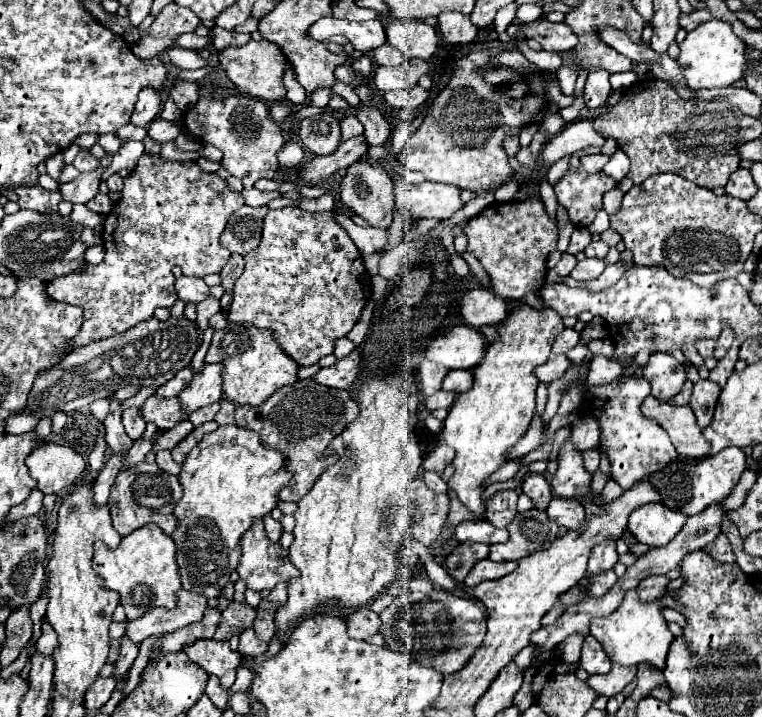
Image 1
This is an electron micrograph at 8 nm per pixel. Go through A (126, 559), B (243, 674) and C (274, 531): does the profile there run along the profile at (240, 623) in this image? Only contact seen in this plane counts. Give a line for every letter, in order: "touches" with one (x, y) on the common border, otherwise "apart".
A: apart
B: apart
C: apart

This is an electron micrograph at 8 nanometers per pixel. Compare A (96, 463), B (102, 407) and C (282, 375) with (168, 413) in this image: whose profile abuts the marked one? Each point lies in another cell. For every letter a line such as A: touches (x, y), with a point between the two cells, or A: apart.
A: apart
B: apart
C: apart

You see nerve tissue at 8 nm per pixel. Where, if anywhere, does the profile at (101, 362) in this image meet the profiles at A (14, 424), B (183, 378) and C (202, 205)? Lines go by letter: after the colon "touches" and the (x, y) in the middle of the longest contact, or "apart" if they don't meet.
A: touches (30, 413)
B: touches (174, 375)
C: touches (110, 336)

